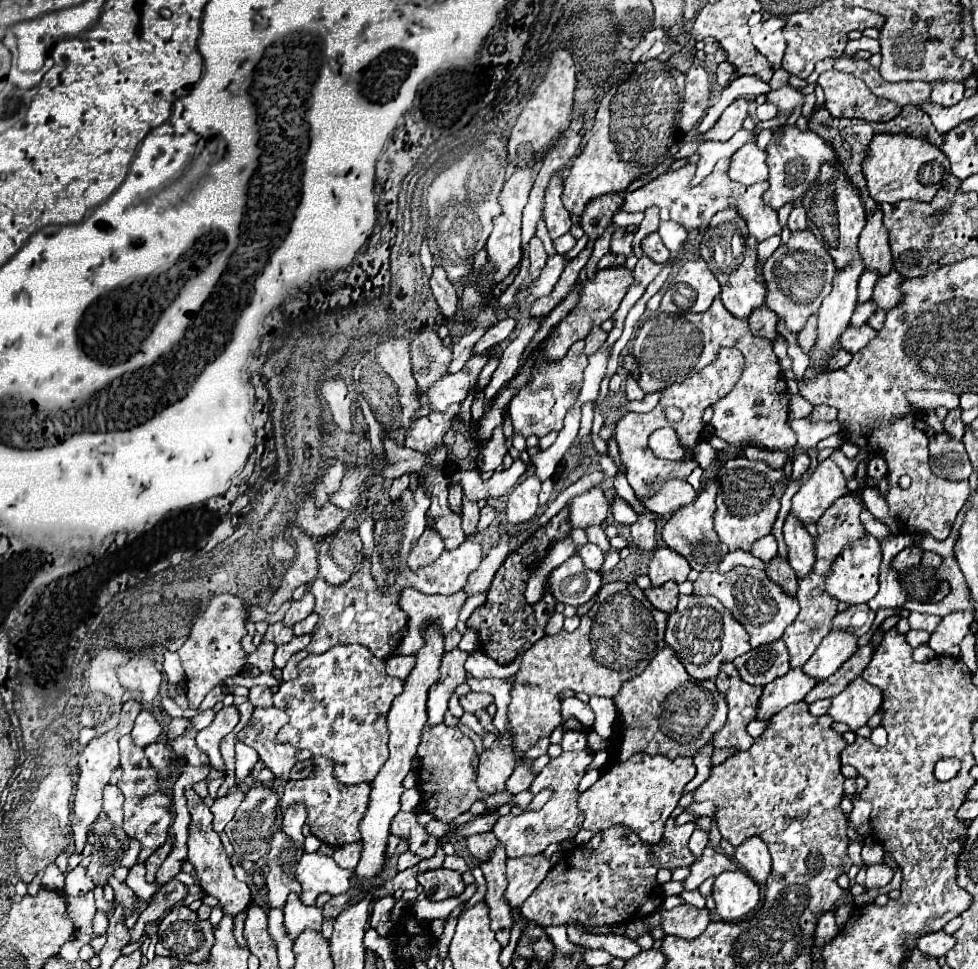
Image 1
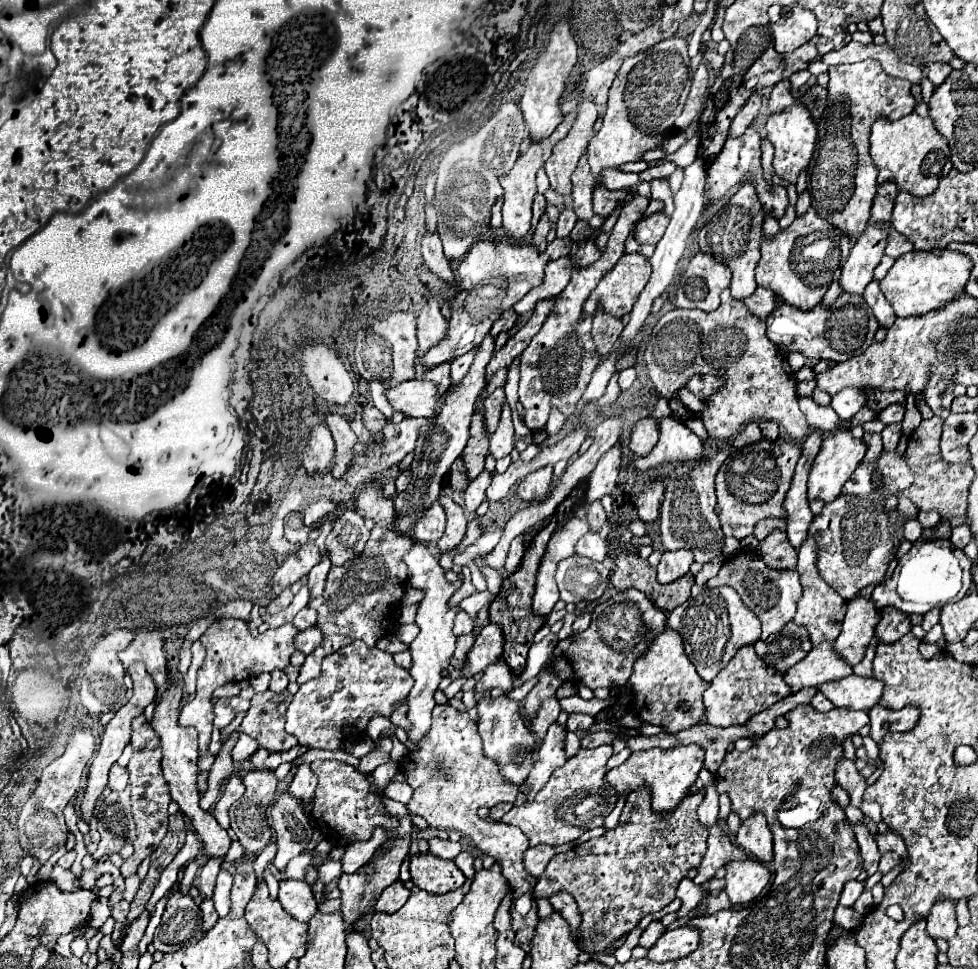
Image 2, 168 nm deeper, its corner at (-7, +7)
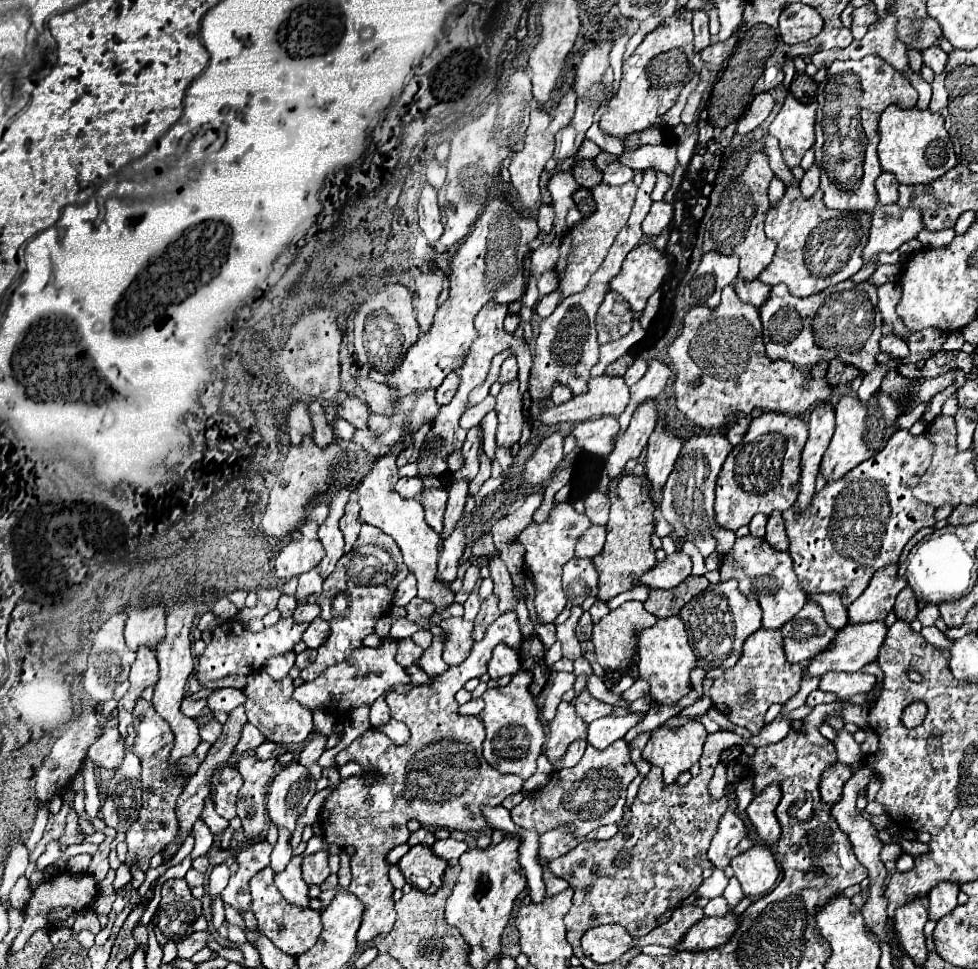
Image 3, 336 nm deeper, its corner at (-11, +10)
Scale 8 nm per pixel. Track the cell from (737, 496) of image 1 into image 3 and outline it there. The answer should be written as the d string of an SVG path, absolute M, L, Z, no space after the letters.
M763 413L753 419L743 441L733 447L717 477L715 517L723 529L737 531L749 525L755 513L787 511L797 499L801 451L807 441L807 423L787 413Z

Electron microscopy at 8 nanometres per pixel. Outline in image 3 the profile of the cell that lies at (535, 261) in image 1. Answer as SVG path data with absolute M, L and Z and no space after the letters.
M541 205L539 207L539 215L537 215L537 225L539 225L539 239L547 239L549 233L551 233L551 227L553 227L553 217L555 217L555 211L551 205Z

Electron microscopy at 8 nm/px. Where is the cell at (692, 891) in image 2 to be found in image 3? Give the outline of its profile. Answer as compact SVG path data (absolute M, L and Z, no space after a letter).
M713 869L713 875L707 877L693 893L695 893L697 897L713 899L713 897L717 897L717 895L721 895L721 893L725 891L727 883L729 883L729 879L725 877L725 873L723 873L721 869Z

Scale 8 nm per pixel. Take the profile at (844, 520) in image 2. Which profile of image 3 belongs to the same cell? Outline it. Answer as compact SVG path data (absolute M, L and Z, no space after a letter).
M907 429L895 431L885 449L877 453L877 457L869 457L869 461L863 461L857 465L857 469L851 469L841 481L831 481L823 487L823 491L815 493L813 505L801 513L801 517L793 517L793 509L783 513L785 529L789 537L789 553L795 561L795 573L807 591L807 587L815 593L827 593L837 591L841 593L843 605L847 607L853 603L869 585L871 577L885 565L891 565L899 559L903 547L907 541L921 529L921 527L933 527L935 507L929 507L925 503L919 503L913 497L913 487L919 483L921 475L927 471L933 455L933 443L927 435L909 435Z

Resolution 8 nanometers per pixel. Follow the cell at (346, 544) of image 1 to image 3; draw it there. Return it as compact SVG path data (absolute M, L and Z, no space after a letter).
M349 503L345 507L345 515L339 521L339 529L345 537L345 553L349 553L359 537L361 531L361 521L359 521L359 505L357 503Z

